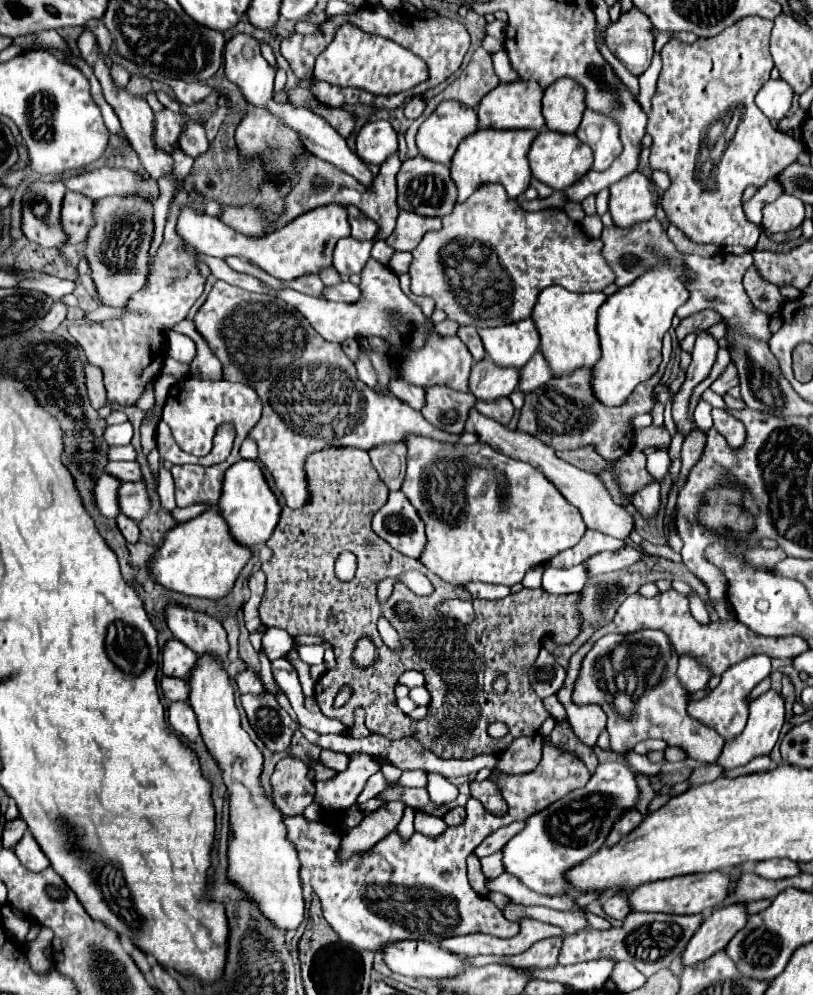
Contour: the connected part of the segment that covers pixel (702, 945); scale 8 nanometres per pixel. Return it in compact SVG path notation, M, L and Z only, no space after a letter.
M742 902L714 908L688 942L682 954L684 966L698 964L710 958L714 952L720 952L734 938L734 934L744 928L746 920L748 908Z

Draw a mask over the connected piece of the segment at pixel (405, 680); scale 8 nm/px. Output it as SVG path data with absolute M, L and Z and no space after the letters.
M408 670L400 676L398 682L412 689L414 687L424 685L425 679L421 672L416 670Z

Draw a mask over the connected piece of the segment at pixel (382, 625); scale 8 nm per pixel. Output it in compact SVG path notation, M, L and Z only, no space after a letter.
M381 617L378 620L377 628L382 640L386 642L388 648L396 648L396 646L400 646L400 644L398 644L398 634L396 634L396 631L387 619Z

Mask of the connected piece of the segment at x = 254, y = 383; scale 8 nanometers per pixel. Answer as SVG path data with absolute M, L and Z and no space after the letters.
M218 280L194 316L194 326L224 364L224 380L244 382L258 392L264 404L262 418L248 436L258 444L258 462L272 474L280 496L290 508L300 508L308 500L304 458L320 448L354 446L370 450L380 444L404 442L406 436L426 436L446 444L460 442L460 436L442 432L440 428L432 426L420 412L406 408L406 404L402 404L402 400L396 396L376 394L372 388L362 384L362 380L358 380L354 362L346 356L342 346L318 336L318 332L314 332L308 320L294 306L278 298L246 292Z

